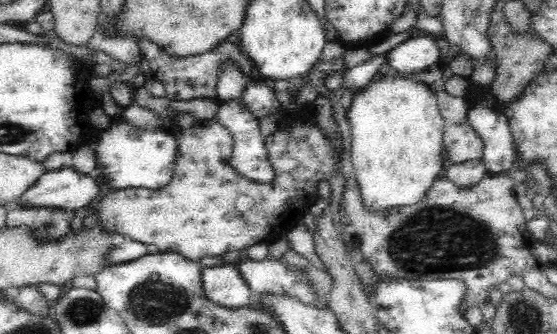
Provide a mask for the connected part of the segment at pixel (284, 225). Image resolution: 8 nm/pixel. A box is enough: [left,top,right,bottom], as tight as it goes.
[95,106,342,262]

